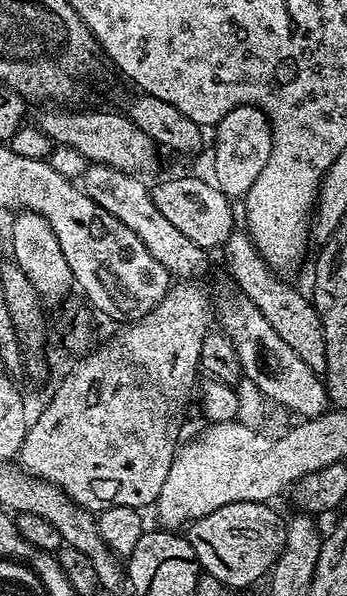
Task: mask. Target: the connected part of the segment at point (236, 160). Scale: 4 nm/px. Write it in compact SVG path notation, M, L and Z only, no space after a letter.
M240 106L230 110L215 125L213 181L223 193L231 198L245 197L246 192L256 182L271 153L271 128L267 116L252 106Z

